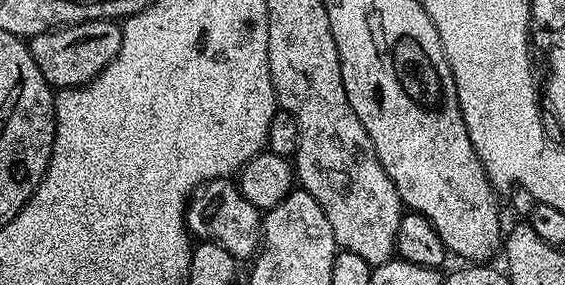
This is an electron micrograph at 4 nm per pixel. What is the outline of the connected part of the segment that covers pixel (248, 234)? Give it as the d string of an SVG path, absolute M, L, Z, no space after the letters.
M231 177L214 178L210 182L204 183L199 191L193 193L188 199L188 205L184 212L184 224L188 228L188 233L193 239L206 242L217 242L226 252L230 252L238 260L244 258L251 259L257 253L258 247L262 241L262 214L242 196L239 185Z

